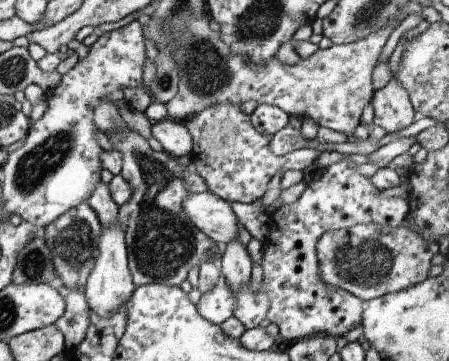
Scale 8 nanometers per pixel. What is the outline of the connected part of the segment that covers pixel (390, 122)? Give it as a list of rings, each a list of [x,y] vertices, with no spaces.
[[[400,39],[390,55],[389,66],[392,72],[390,81],[384,88],[373,91],[371,100],[372,108],[375,110],[372,126],[382,126],[387,132],[396,132],[396,130],[406,128],[416,120],[409,92],[397,79],[399,62],[405,48],[404,44],[403,39]]]

